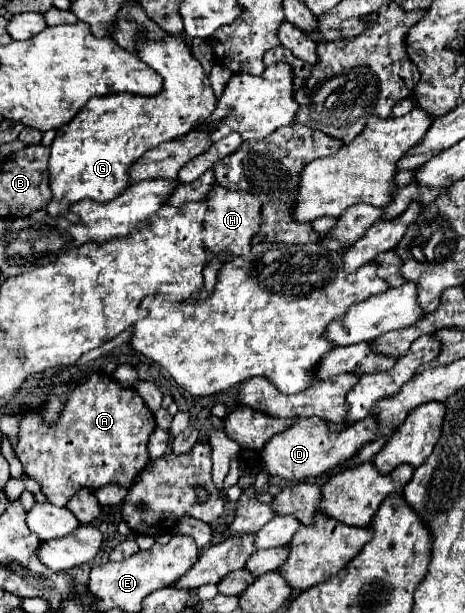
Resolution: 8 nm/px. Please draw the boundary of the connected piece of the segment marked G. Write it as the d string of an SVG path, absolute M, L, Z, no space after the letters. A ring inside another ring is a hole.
M140 33L136 37L136 55L156 73L164 73L162 91L152 97L130 95L130 93L92 97L70 123L66 123L56 131L56 137L50 145L52 153L50 153L50 167L48 167L50 189L54 193L52 201L46 205L46 211L50 217L66 217L66 219L72 217L72 213L68 213L68 207L80 199L94 199L102 203L102 201L110 201L112 197L118 197L118 193L122 193L128 187L128 169L140 155L158 147L164 141L184 137L192 129L200 127L202 121L206 121L214 111L216 97L212 93L208 75L204 73L202 65L196 61L188 43L182 37L166 35L164 39L154 41L154 39L148 39L146 33Z

